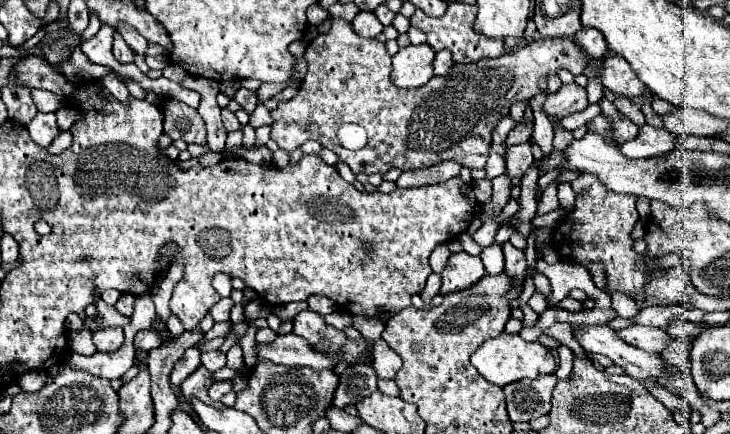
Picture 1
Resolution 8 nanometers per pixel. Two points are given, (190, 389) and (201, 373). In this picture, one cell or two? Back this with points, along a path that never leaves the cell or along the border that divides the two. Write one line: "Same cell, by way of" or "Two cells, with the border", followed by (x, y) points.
Same cell, by way of (195, 381)

